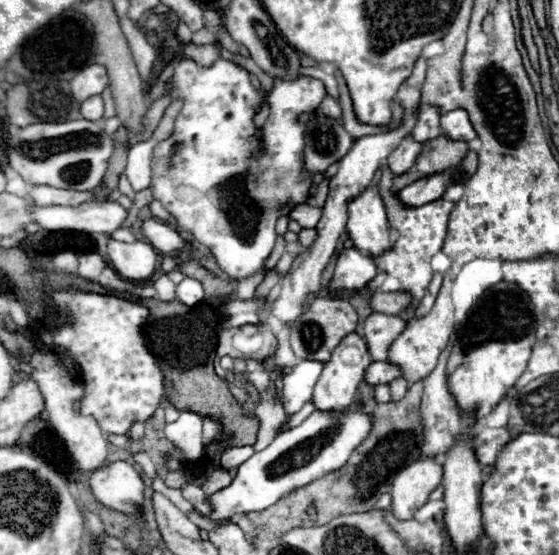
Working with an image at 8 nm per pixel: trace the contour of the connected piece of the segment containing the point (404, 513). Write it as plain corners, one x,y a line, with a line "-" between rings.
426,456
408,464
398,472
392,484
392,512
400,520
408,520
426,504
432,490
442,480
442,466
434,456

